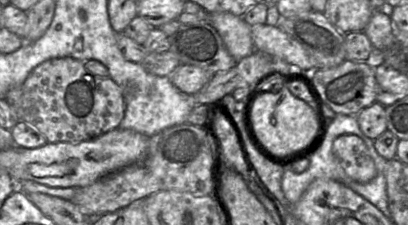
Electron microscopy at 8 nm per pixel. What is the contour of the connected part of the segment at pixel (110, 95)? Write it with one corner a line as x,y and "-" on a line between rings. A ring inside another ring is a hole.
71,57
44,61
21,86
22,97
16,110
19,121
37,128
47,143
79,143
119,127
125,115
123,90
108,76
90,73
84,62

